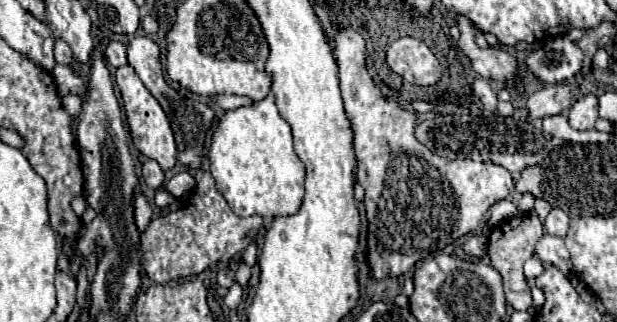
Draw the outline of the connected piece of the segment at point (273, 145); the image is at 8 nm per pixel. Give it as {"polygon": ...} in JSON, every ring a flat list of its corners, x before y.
{"polygon":[[269,93,263,101,253,103,251,107,227,111,213,133,209,159,217,191,239,217,259,215,263,219,273,219,279,215,295,215,299,211,305,193,305,165,295,155,291,127,279,115,275,95]]}

